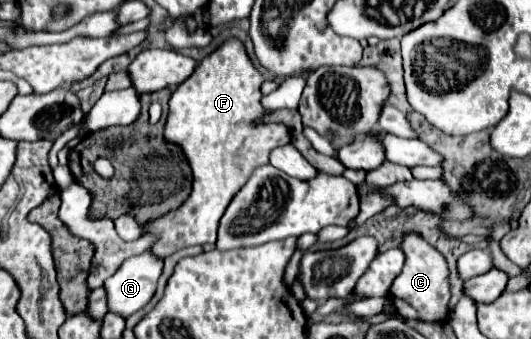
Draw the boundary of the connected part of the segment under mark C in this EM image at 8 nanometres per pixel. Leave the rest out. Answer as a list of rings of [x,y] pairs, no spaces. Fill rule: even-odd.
[[[408,235],[402,243],[402,251],[406,253],[404,267],[390,287],[390,299],[394,309],[406,319],[444,321],[448,317],[448,299],[450,299],[448,267],[444,255],[438,253],[432,245],[428,245],[418,235]]]

